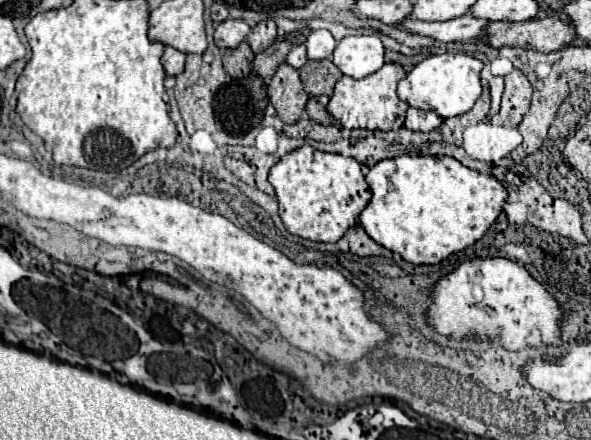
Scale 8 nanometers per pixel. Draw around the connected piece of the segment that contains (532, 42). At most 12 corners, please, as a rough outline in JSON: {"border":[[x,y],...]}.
{"border":[[558,17],[488,23],[490,47],[560,51],[574,27]]}

